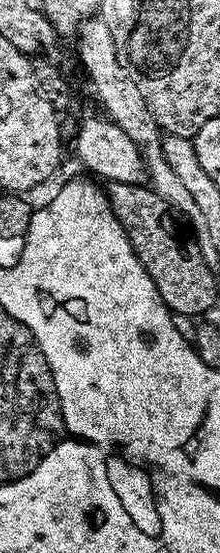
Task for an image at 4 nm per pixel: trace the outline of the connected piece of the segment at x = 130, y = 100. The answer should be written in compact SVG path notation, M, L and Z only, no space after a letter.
M101 16L86 18L84 22L79 23L78 38L79 62L83 65L83 70L87 73L87 78L91 81L100 104L103 105L102 113L115 122L117 128L121 128L121 132L125 132L125 136L133 140L133 144L139 146L143 162L147 165L147 178L151 189L157 192L157 196L161 196L176 208L193 207L193 196L189 196L185 184L181 184L181 180L165 160L163 138L158 124L155 123L153 112L149 112L137 84L133 84L125 68L117 64L117 48L113 48L113 36L109 36L109 24L105 24Z

